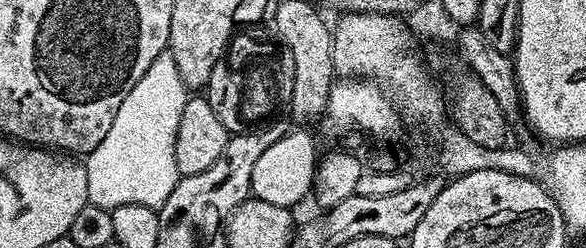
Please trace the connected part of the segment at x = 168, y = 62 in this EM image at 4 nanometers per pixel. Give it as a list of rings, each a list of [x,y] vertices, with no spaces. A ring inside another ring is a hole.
[[[168,52],[156,56],[148,72],[140,76],[136,88],[124,96],[124,104],[120,104],[116,120],[112,120],[112,128],[108,128],[108,136],[100,140],[91,154],[85,155],[89,205],[109,211],[115,210],[120,204],[144,204],[157,208],[164,204],[164,200],[168,200],[168,196],[172,196],[172,188],[176,188],[180,177],[176,168],[176,128],[180,126],[180,112],[187,97],[188,88],[180,80],[174,57]]]

